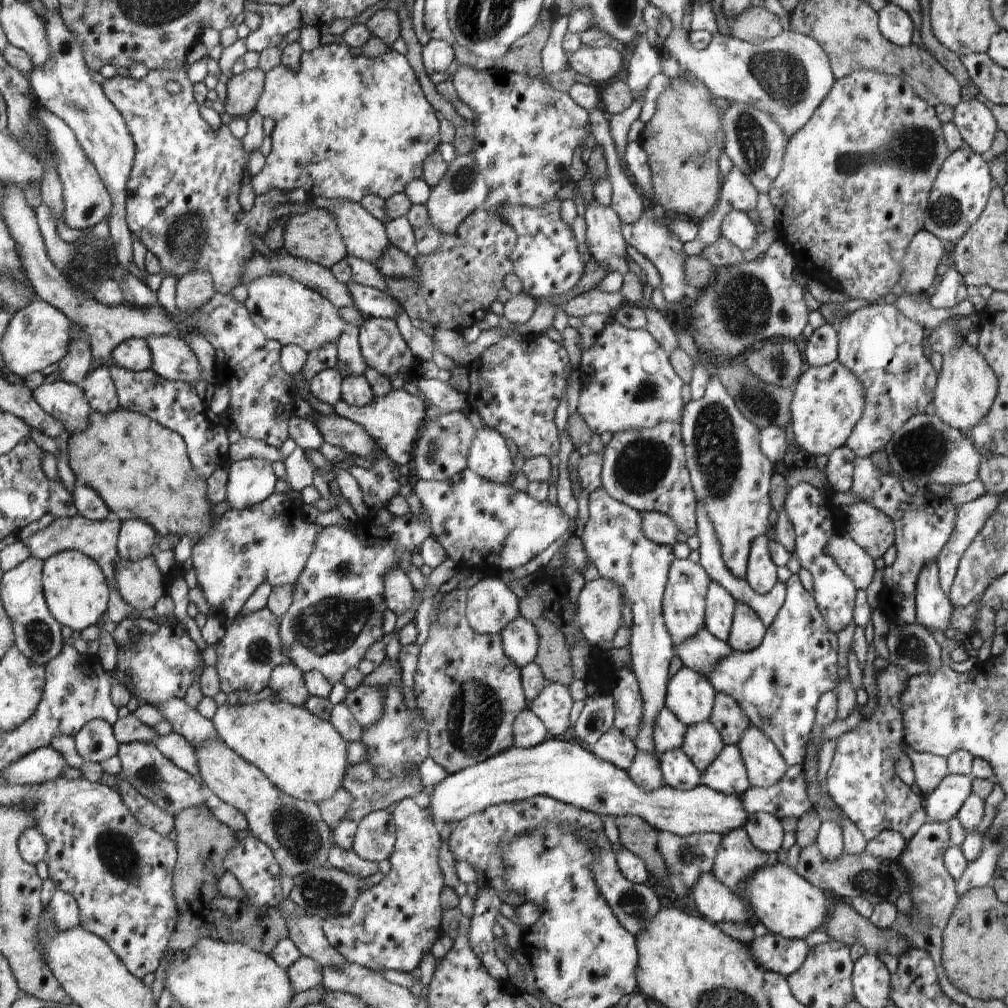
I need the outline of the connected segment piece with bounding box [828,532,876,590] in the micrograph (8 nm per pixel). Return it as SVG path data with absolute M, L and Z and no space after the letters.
M846 532L834 535L828 543L828 550L844 572L852 578L856 588L866 590L870 586L876 572L874 560L850 535Z

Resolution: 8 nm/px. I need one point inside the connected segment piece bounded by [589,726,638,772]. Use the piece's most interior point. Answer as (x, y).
(614, 746)

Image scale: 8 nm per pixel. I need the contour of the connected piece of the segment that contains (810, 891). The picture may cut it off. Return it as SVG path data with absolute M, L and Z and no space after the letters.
M786 863L762 867L752 873L744 892L744 900L753 908L759 922L762 922L770 933L787 939L804 941L808 934L822 929L831 916L832 904L824 895L824 891L808 882Z

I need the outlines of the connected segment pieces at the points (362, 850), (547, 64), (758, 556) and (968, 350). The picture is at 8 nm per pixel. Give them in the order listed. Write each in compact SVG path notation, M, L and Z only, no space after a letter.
M387 809L372 811L357 823L353 849L362 860L379 863L392 854L395 838L393 813Z
M559 15L549 28L546 44L541 52L541 65L546 75L564 70L568 59L563 49L563 38L569 25L568 15Z
M763 535L754 542L747 566L746 580L759 595L768 594L778 582L776 565L772 562L768 537Z
M965 340L951 353L941 356L941 367L937 373L937 383L933 398L935 415L962 433L976 426L988 414L995 401L998 379L980 351Z

